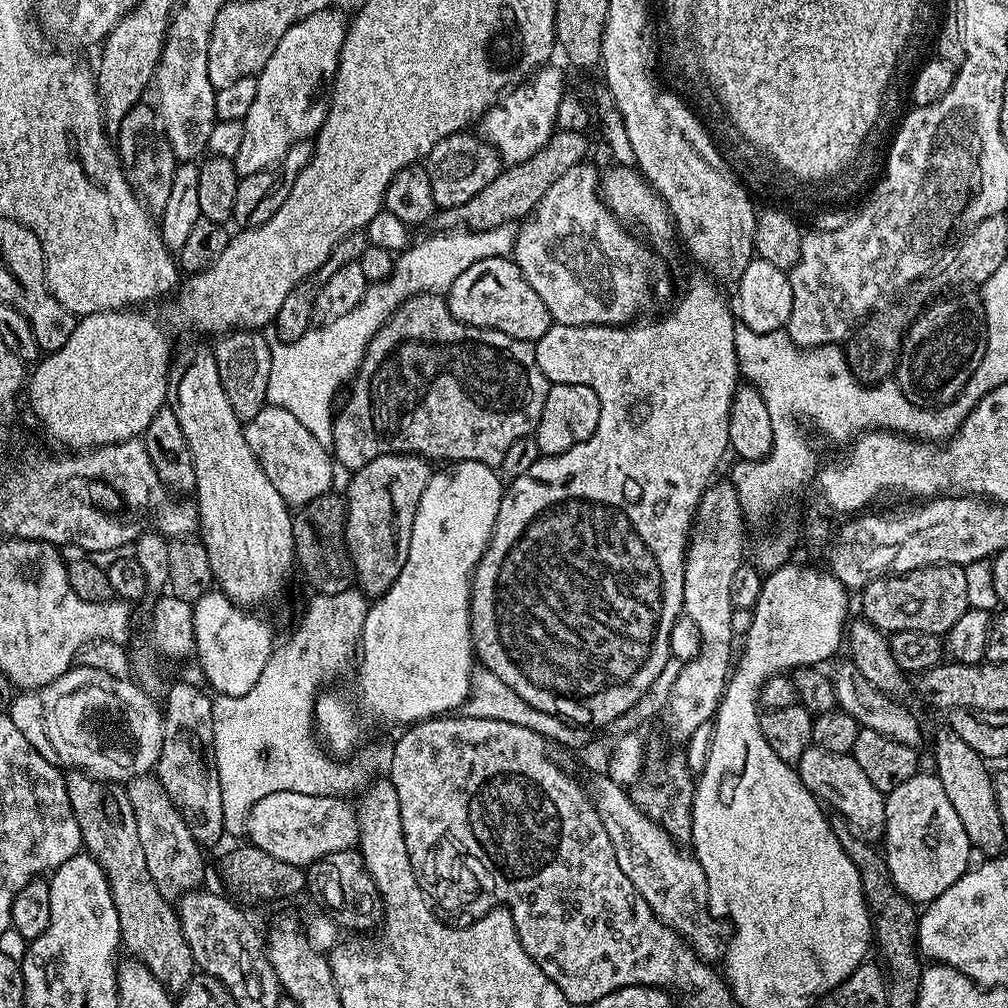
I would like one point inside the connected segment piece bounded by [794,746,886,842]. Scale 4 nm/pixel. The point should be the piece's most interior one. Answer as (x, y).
(835, 779)

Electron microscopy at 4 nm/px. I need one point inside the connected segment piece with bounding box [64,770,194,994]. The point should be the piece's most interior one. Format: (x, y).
(149, 926)

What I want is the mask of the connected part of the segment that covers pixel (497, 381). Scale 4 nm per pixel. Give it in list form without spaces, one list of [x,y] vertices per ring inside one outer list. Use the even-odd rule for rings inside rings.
[[[424,292],[420,296],[411,296],[406,302],[402,302],[394,310],[383,326],[374,334],[374,338],[368,343],[366,354],[360,363],[360,369],[356,371],[354,379],[351,381],[350,389],[352,393],[348,396],[348,401],[344,404],[344,409],[335,413],[332,422],[332,443],[330,451],[335,463],[344,468],[348,468],[349,473],[356,472],[366,462],[374,462],[374,458],[383,456],[398,456],[401,454],[411,454],[413,456],[423,456],[429,462],[436,460],[448,460],[444,462],[459,462],[469,460],[470,462],[482,462],[486,466],[499,469],[502,458],[506,450],[510,450],[513,442],[518,442],[518,438],[533,435],[542,418],[542,406],[546,402],[546,394],[550,387],[550,381],[544,377],[542,370],[538,370],[535,347],[529,341],[519,340],[510,334],[502,334],[498,330],[489,328],[472,328],[468,324],[458,322],[454,314],[450,314],[448,301],[443,295]]]

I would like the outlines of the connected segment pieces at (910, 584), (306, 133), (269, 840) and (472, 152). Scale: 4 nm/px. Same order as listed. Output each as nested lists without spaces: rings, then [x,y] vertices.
[[[935,564],[901,576],[879,576],[859,593],[863,619],[885,634],[906,630],[947,634],[970,606],[968,576],[964,572],[959,564]]]
[[[331,8],[315,12],[310,18],[302,18],[294,26],[290,26],[290,30],[282,34],[278,46],[274,46],[274,54],[270,54],[266,66],[256,76],[258,94],[250,105],[250,114],[246,114],[243,120],[242,146],[234,158],[236,172],[240,178],[271,169],[271,164],[279,165],[290,146],[300,140],[312,140],[323,126],[328,113],[332,84],[336,80],[342,42],[348,32],[349,21],[346,16],[344,20],[344,16],[343,11]]]
[[[266,794],[254,802],[248,815],[247,839],[258,850],[266,850],[281,862],[307,869],[309,864],[326,854],[356,848],[360,839],[358,818],[351,799],[343,796],[315,796],[314,794]]]
[[[467,131],[456,132],[450,138],[442,138],[434,150],[423,161],[429,174],[430,189],[437,209],[458,207],[470,198],[474,198],[480,190],[490,185],[502,169],[500,155],[485,140],[477,138]]]

